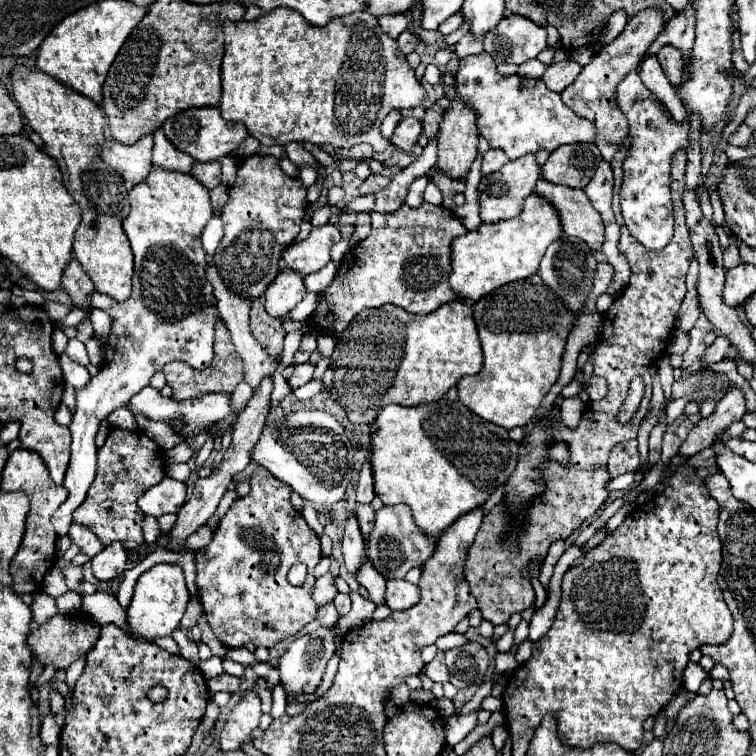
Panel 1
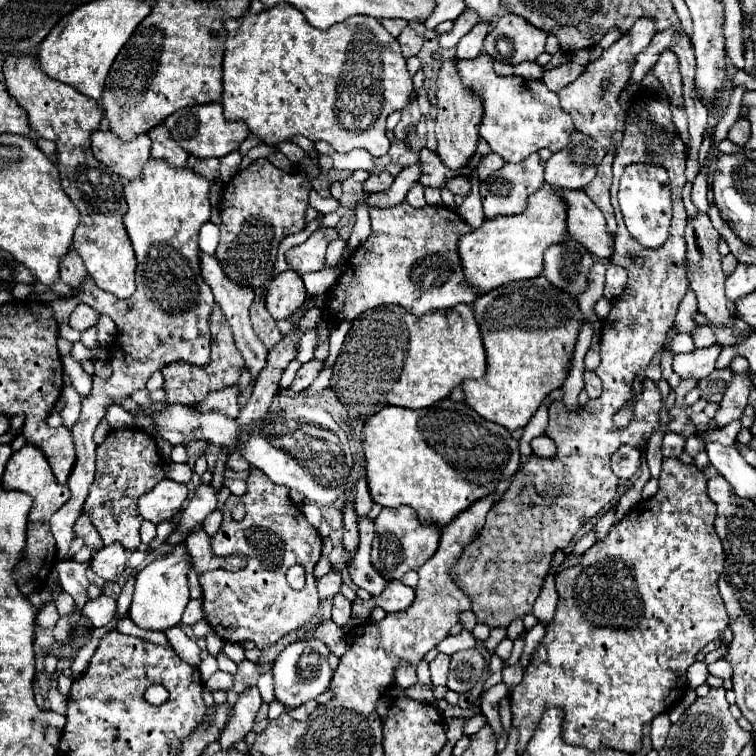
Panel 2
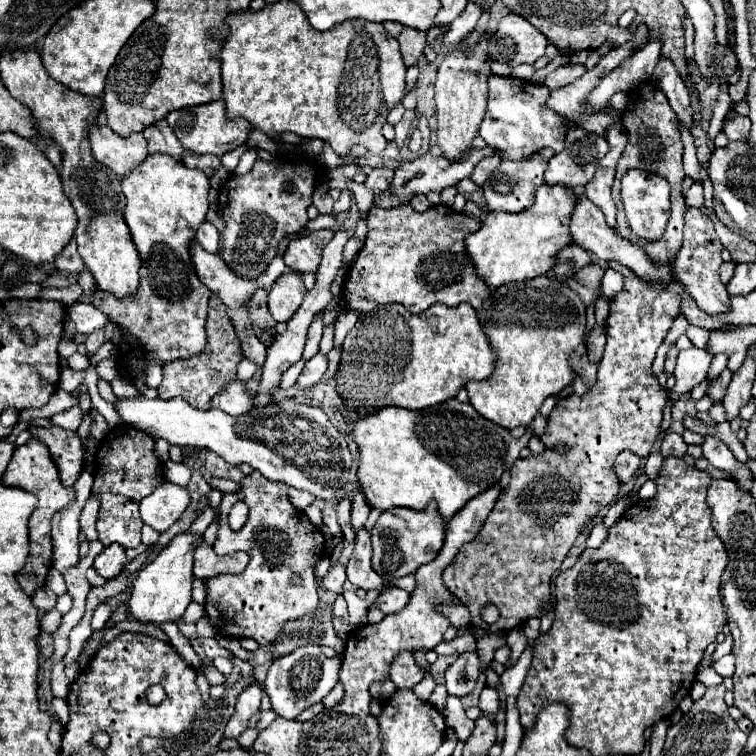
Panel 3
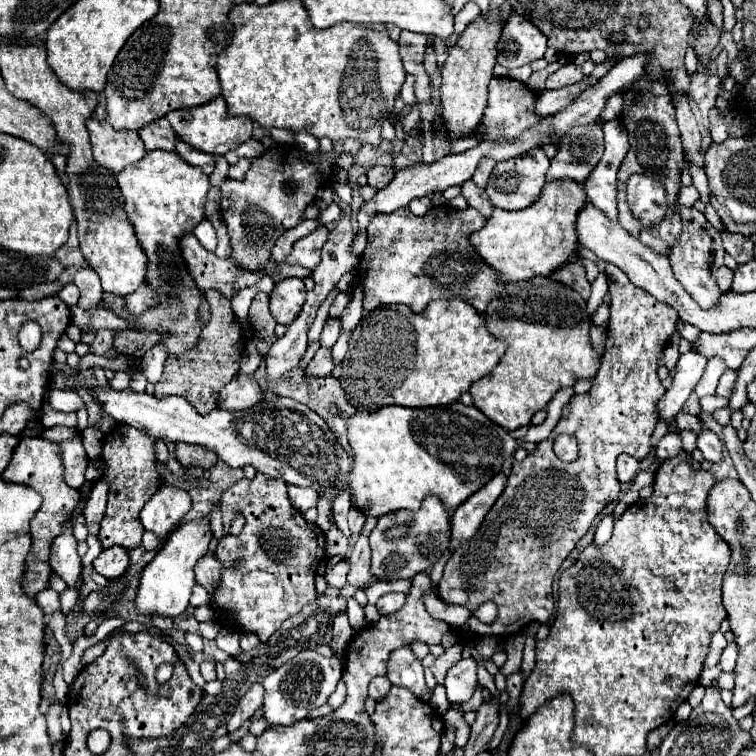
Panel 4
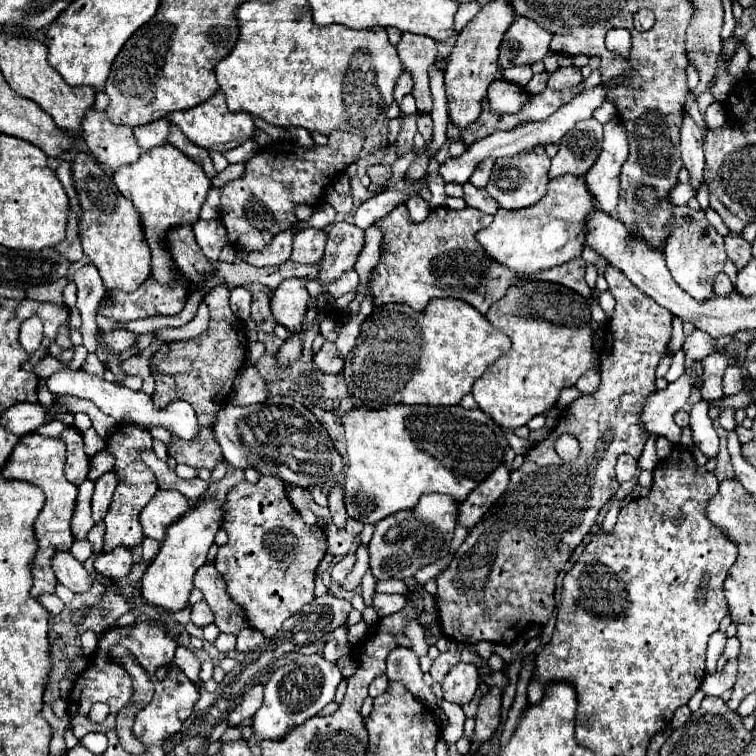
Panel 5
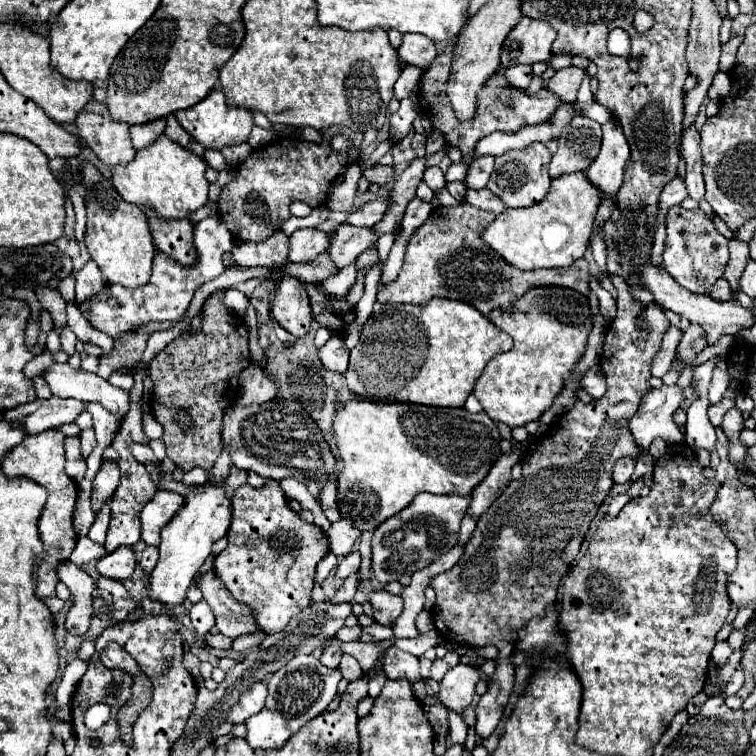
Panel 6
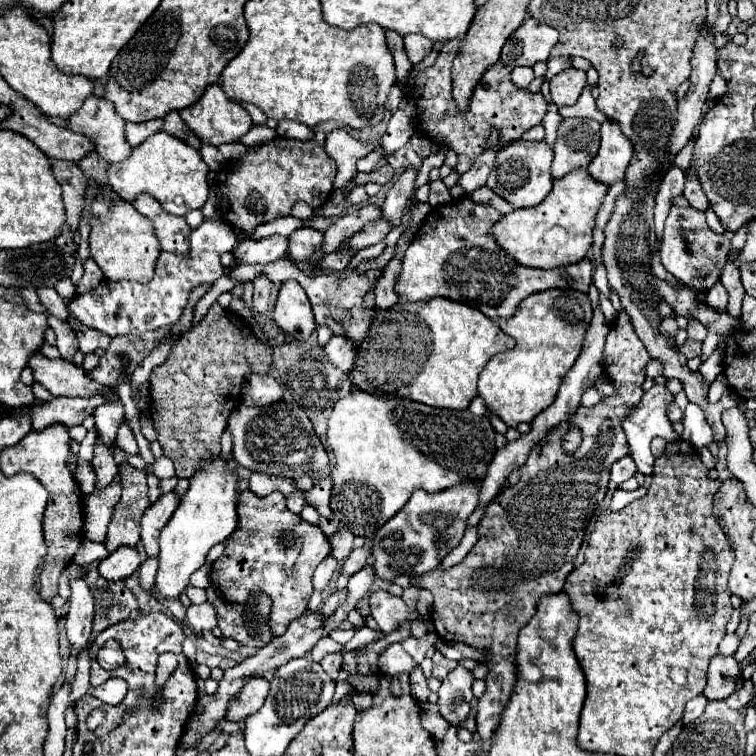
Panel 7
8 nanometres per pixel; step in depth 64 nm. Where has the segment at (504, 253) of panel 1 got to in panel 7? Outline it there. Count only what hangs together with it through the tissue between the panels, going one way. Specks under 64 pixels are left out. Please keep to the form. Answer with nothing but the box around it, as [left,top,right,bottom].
[492,168,608,268]

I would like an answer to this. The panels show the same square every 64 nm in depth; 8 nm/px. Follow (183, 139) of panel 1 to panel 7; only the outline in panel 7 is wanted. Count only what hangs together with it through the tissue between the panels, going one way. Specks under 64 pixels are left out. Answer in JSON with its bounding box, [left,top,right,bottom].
[180,84,252,146]

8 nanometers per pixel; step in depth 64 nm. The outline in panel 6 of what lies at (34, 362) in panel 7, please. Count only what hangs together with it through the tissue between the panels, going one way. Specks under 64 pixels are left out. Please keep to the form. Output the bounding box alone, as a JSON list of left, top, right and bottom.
[42,362,130,416]

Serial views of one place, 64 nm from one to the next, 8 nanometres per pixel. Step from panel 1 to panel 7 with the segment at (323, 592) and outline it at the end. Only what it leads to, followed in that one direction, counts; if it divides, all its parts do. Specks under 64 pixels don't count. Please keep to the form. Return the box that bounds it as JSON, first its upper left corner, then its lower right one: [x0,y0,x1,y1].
[342,546,372,576]

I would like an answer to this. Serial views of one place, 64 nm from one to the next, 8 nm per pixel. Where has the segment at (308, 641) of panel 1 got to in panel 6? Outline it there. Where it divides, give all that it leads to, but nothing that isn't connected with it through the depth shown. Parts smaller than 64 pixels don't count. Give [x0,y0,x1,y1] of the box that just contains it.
[246,656,342,750]

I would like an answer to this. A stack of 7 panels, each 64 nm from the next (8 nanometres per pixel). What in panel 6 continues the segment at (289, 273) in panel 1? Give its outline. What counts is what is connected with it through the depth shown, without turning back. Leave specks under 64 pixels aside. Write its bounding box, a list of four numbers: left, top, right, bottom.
[272,276,312,338]

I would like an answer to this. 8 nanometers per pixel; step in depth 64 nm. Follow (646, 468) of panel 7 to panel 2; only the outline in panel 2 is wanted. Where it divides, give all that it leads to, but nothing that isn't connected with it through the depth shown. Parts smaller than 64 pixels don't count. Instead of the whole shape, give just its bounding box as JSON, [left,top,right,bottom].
[674,344,722,382]

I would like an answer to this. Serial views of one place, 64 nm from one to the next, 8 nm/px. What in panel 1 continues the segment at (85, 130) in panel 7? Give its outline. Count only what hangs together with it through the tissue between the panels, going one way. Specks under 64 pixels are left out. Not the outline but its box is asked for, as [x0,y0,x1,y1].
[100,134,152,184]

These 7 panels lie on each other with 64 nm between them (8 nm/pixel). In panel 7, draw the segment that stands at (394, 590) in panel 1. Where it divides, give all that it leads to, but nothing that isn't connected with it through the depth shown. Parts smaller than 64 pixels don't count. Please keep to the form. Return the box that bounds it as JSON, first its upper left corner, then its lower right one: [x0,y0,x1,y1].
[370,590,410,636]

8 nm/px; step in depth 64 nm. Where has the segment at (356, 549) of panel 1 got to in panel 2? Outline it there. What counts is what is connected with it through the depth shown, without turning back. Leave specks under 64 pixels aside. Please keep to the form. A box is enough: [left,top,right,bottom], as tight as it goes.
[342,502,358,554]

